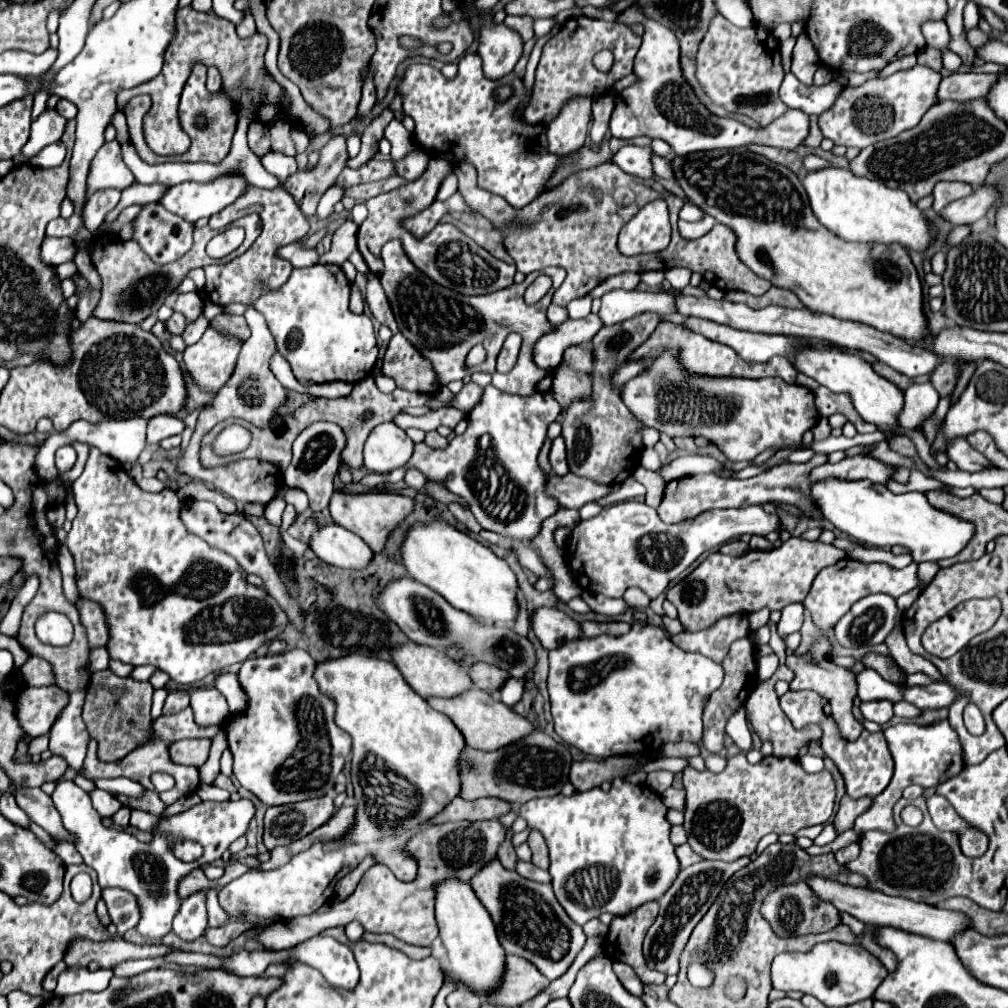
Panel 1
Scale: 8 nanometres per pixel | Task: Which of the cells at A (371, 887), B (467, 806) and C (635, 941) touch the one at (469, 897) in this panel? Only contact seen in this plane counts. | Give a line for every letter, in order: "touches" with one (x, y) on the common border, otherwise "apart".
A: touches (435, 900)
B: apart
C: apart

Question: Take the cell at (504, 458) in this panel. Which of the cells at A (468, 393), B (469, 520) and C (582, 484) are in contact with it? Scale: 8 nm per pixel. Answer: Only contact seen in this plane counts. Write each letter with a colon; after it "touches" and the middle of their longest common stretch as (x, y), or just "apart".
A: touches (478, 402)
B: touches (475, 518)
C: touches (548, 494)

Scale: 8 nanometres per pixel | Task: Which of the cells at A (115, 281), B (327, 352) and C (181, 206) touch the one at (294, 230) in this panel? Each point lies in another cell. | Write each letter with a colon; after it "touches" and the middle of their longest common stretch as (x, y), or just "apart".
A: touches (260, 221)
B: touches (274, 289)
C: touches (230, 203)

